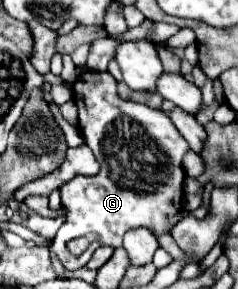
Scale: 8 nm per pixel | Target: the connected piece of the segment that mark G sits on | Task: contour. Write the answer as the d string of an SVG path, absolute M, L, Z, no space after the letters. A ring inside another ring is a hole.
M83 72L73 84L73 100L79 108L81 136L97 156L101 170L97 176L77 176L61 186L61 202L67 208L67 220L53 238L51 248L67 270L83 268L99 246L119 248L123 244L123 234L131 228L149 226L155 230L155 236L171 230L171 218L183 206L185 172L181 160L189 152L189 144L185 142L185 138L181 138L181 134L177 134L177 128L173 126L173 122L169 122L169 116L145 104L121 100L117 94L117 82L109 72ZM89 234L95 238L89 242L87 250L79 258L73 256L67 248L67 242Z

